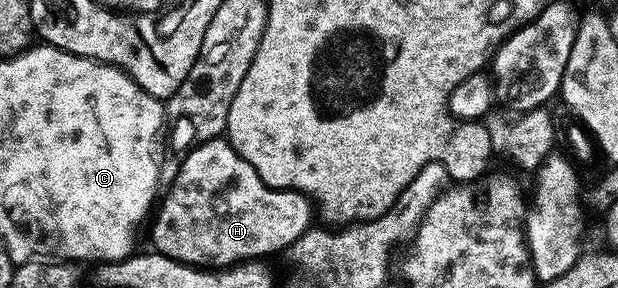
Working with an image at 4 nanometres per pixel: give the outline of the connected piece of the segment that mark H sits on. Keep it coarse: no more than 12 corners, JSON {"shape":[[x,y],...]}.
{"shape":[[227,139],[196,146],[151,247],[194,268],[291,249],[313,201]]}

